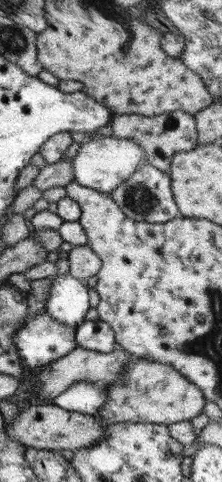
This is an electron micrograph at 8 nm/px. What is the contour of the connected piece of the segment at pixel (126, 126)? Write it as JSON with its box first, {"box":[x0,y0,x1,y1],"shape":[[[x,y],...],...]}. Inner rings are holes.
{"box":[110,111,198,173],"shape":[[[184,111],[164,113],[155,117],[141,114],[116,115],[110,124],[115,137],[135,140],[145,150],[146,163],[167,173],[176,152],[189,151],[198,146],[195,115]]]}

